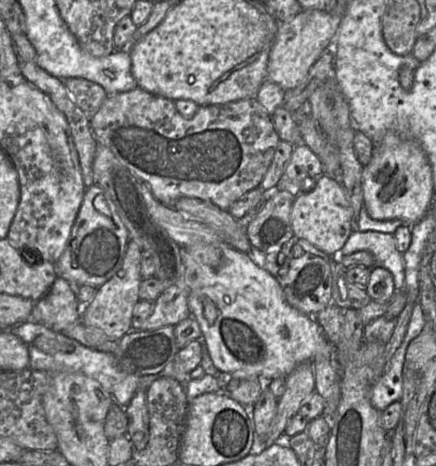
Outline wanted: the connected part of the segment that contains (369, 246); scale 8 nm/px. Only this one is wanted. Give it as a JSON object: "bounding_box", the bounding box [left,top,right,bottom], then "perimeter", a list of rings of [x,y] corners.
{"bounding_box":[339,230,404,291],"perimeter":[[[354,230],[339,255],[348,255],[358,251],[371,253],[375,258],[376,266],[381,266],[392,274],[396,291],[404,291],[404,259],[403,254],[397,249],[394,234]]]}

